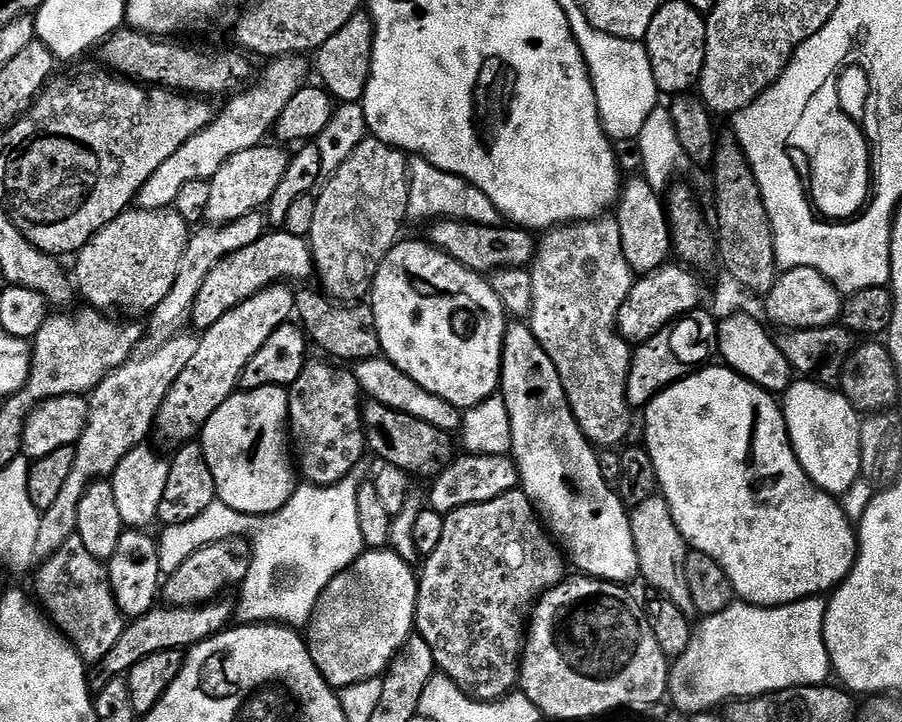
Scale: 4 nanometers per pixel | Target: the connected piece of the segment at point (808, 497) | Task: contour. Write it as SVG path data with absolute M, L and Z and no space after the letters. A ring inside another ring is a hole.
M719 366L720 368L704 368L701 367L699 370L701 372L696 372L691 376L691 374L685 375L683 378L676 381L676 383L671 384L668 388L661 388L660 393L657 396L653 396L651 400L648 401L646 407L643 409L642 415L644 415L644 441L642 441L643 447L648 453L648 457L654 462L654 470L656 471L656 482L658 485L659 495L663 496L665 502L670 506L670 514L674 518L674 522L678 526L678 530L684 536L684 541L689 544L695 551L706 554L710 558L714 558L714 562L718 562L722 566L722 570L730 578L732 583L733 593L741 601L747 602L749 604L755 604L757 606L763 606L766 608L779 608L781 604L793 604L796 600L806 600L809 598L819 597L820 592L827 593L829 590L835 589L837 586L843 584L845 578L848 577L848 573L851 572L852 568L856 564L856 558L858 555L858 532L852 524L848 521L848 516L846 513L840 509L841 501L837 497L833 496L830 492L823 492L819 486L812 481L802 470L802 466L798 462L798 458L794 454L792 449L792 444L788 440L788 431L786 426L782 423L782 408L778 403L777 397L771 392L764 391L763 388L757 386L757 384L751 384L744 376L740 376L736 372L733 372L731 368L727 366Z

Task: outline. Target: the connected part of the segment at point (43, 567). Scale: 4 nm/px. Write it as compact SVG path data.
M73 535L53 556L43 561L39 568L40 573L36 576L37 597L35 596L35 599L41 609L46 613L48 619L60 629L60 633L74 645L77 654L84 659L85 665L99 665L100 660L106 658L106 654L110 654L114 642L118 642L126 623L125 614L115 602L111 582L108 580L107 567L98 558L94 558L94 554L86 550L86 546L82 546L80 536Z

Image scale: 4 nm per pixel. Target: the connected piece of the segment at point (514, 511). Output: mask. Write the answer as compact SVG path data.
M512 489L475 505L472 524L456 524L456 556L440 556L432 576L428 576L427 568L421 567L415 627L430 646L437 669L443 675L475 699L491 702L503 699L517 687L526 643L526 608L567 577L568 560L545 530L535 503L523 489Z

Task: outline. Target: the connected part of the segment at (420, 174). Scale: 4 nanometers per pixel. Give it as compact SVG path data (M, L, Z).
M413 159L408 165L408 216L416 220L435 222L441 218L446 220L469 220L472 224L501 223L500 211L490 202L490 198L482 190L469 184L460 176L438 170L429 160Z

